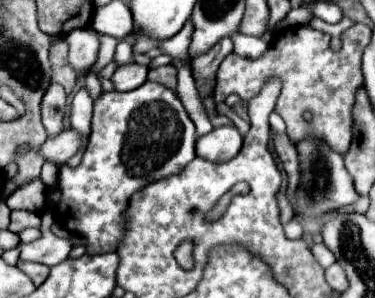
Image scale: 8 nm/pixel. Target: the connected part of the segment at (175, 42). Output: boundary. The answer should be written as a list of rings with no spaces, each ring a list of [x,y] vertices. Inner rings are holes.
[[[188,21],[182,31],[166,41],[162,41],[158,47],[164,55],[170,57],[182,57],[182,59],[190,59],[188,57],[188,45],[190,45],[190,35],[192,35],[192,21]]]

